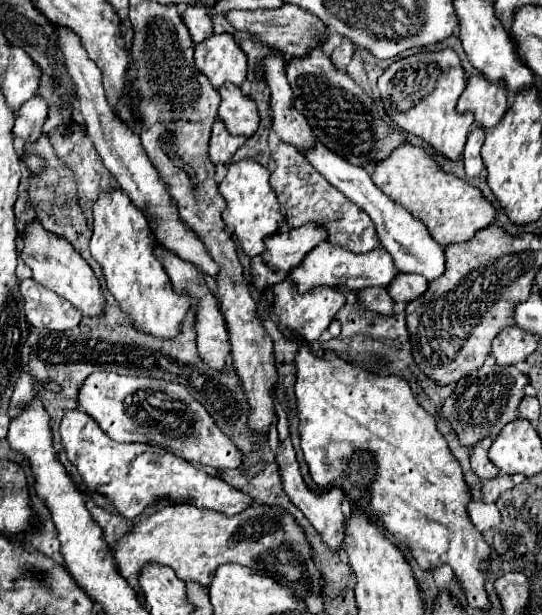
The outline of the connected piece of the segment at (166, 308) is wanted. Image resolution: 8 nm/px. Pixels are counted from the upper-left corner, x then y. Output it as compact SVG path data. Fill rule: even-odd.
M120 189L102 191L98 201L94 203L94 235L90 239L90 253L92 257L102 265L104 277L108 283L108 291L118 299L122 309L128 313L132 323L142 333L152 333L154 337L176 337L180 333L180 323L186 317L188 307L192 305L192 299L188 293L176 293L172 283L168 281L168 275L164 273L164 267L160 259L154 255L156 239L152 235L152 229L146 221L146 217L128 201L128 197Z

